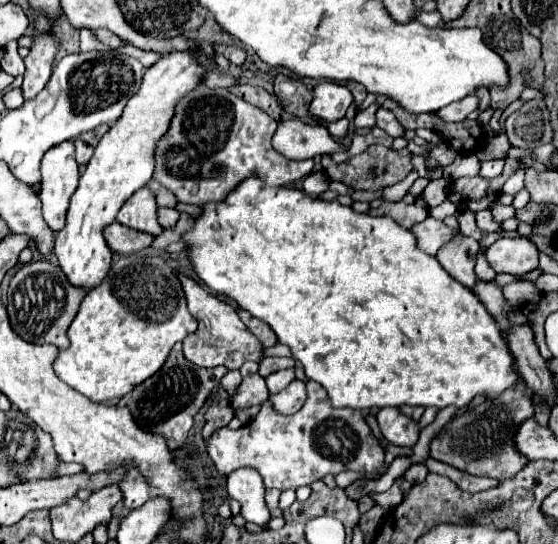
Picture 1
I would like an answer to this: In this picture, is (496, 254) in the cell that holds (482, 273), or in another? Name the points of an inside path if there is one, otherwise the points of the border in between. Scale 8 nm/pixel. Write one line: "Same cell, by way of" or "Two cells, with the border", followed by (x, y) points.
Two cells, with the border (486, 249), (486, 258), (488, 264), (491, 265), (491, 267), (496, 271), (496, 274)

